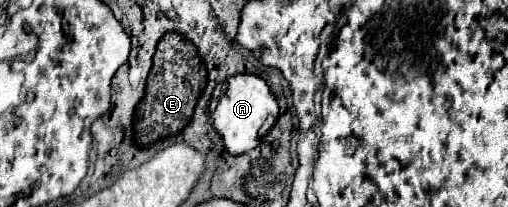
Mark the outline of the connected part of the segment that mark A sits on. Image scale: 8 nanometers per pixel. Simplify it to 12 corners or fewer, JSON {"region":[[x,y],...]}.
{"region":[[231,76],[211,116],[227,152],[259,146],[279,104],[259,76]]}

